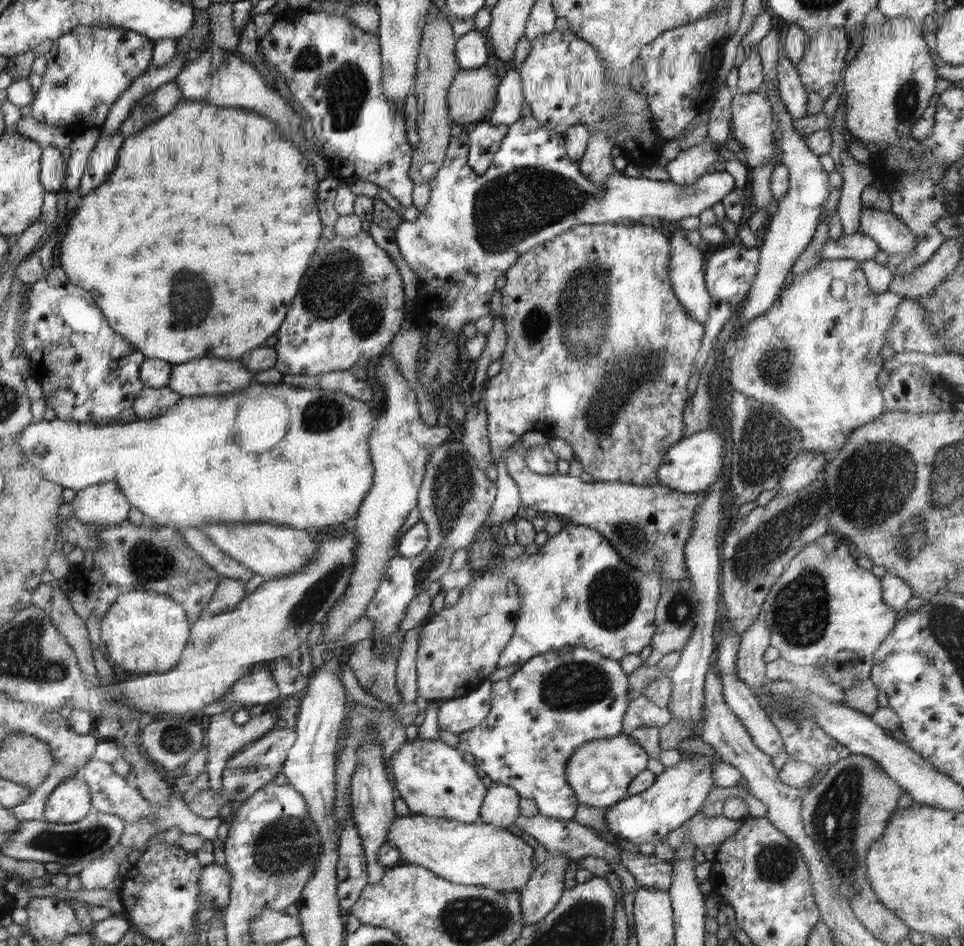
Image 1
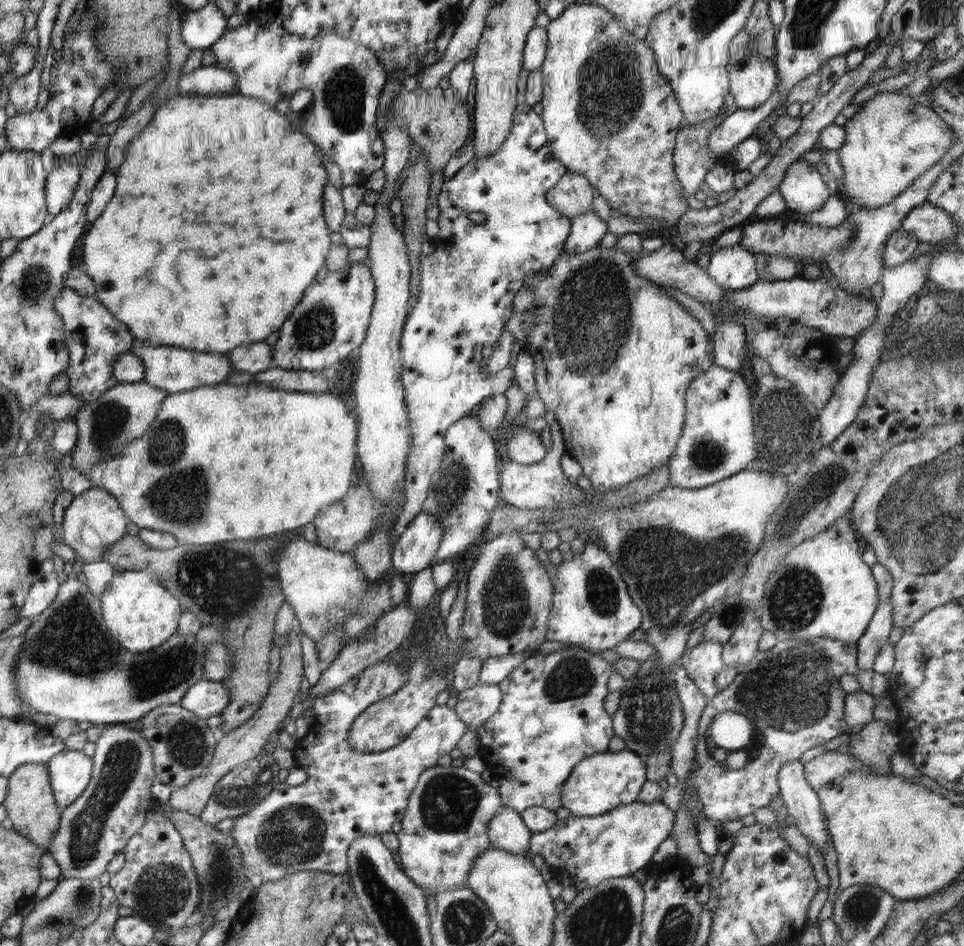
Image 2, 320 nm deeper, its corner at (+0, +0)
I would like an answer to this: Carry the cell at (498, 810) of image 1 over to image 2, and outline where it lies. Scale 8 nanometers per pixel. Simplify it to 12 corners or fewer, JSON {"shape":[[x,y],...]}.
{"shape":[[505,806],[489,822],[491,846],[529,854],[532,831]]}

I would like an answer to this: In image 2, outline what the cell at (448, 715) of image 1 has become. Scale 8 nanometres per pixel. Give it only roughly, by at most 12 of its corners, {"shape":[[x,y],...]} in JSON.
{"shape":[[388,656],[330,694],[281,782],[230,834],[246,875],[344,874],[469,728],[436,705],[377,753],[348,736],[397,691]]}

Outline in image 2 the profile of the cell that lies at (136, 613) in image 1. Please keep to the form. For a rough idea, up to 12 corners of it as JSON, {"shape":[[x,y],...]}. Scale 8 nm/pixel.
{"shape":[[115,571],[98,596],[114,639],[152,651],[176,634],[180,599],[146,571]]}

